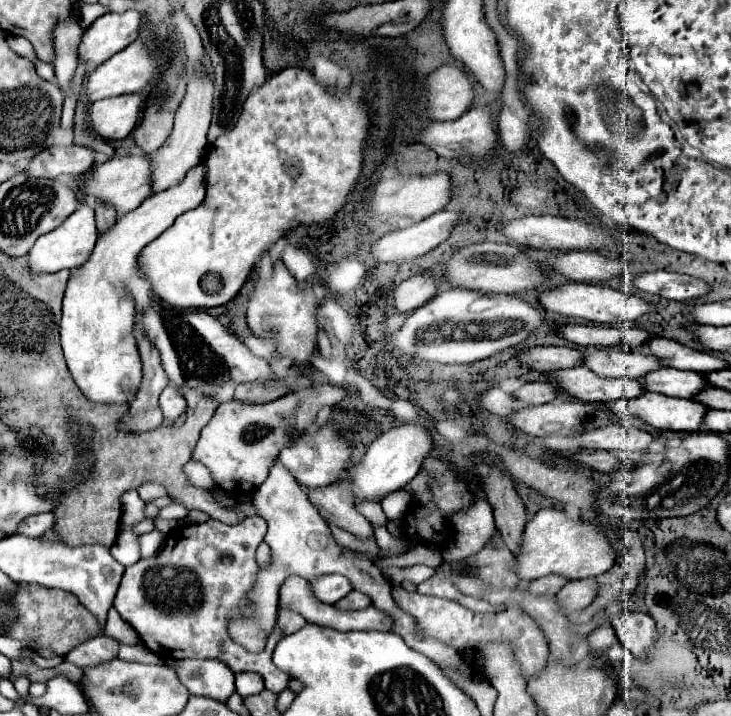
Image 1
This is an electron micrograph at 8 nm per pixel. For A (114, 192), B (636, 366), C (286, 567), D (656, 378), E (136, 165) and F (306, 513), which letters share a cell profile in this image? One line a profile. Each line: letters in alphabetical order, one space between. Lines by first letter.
A E
B
C F
D

